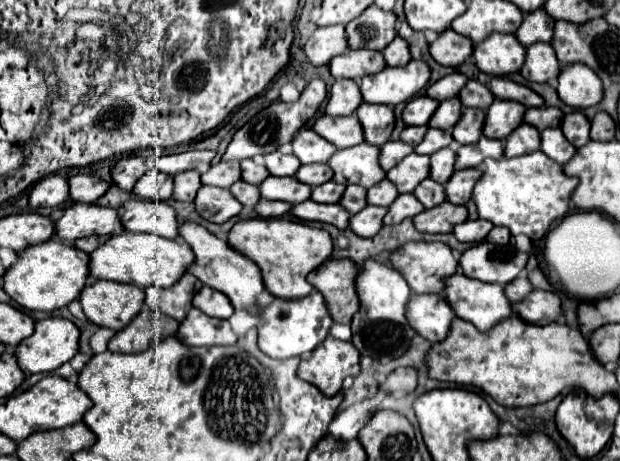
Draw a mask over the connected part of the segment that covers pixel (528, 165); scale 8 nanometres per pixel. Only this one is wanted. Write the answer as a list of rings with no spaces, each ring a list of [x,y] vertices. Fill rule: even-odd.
[[[541,150],[517,158],[487,158],[479,168],[483,174],[473,188],[473,202],[477,204],[479,218],[509,228],[513,236],[525,234],[531,240],[541,240],[551,222],[569,212],[571,192],[575,190],[575,184],[579,184],[579,180],[567,176],[561,166],[551,162]]]

